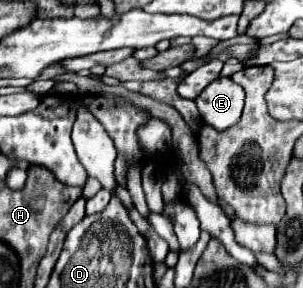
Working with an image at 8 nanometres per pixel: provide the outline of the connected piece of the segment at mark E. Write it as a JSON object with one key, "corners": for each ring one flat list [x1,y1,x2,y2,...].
{"corners":[[222,77,210,83,196,99,200,117,204,125,214,127,216,131,226,131,238,123,244,107,244,91,232,79]]}

